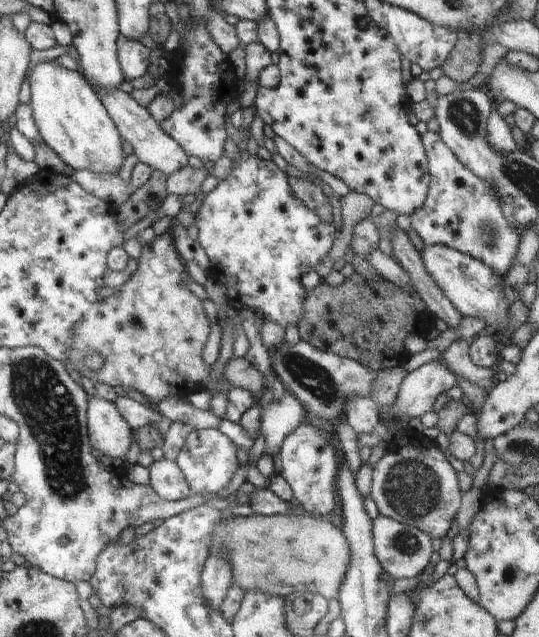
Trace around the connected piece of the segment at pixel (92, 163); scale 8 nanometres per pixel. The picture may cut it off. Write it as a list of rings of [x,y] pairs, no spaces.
[[[52,60],[35,64],[25,79],[30,85],[29,105],[41,141],[72,169],[118,174],[125,161],[123,139],[83,74],[79,70],[70,71]]]

